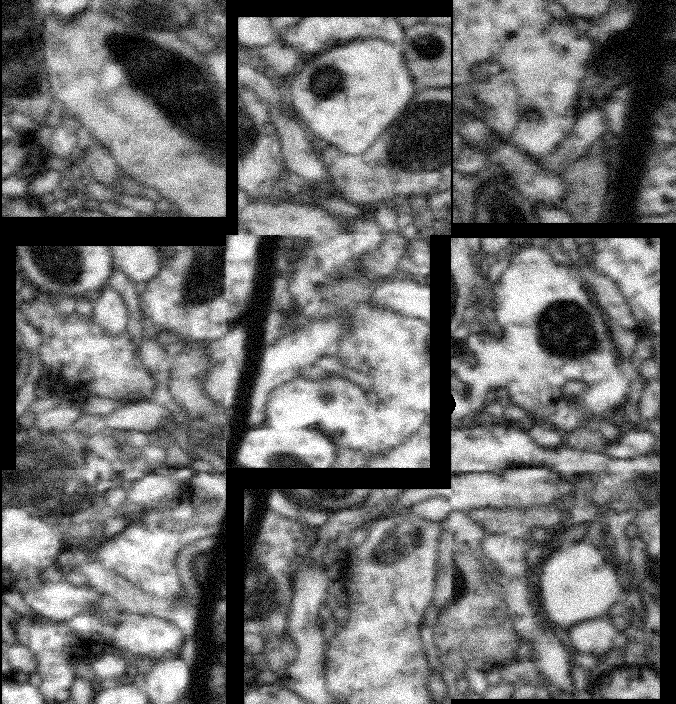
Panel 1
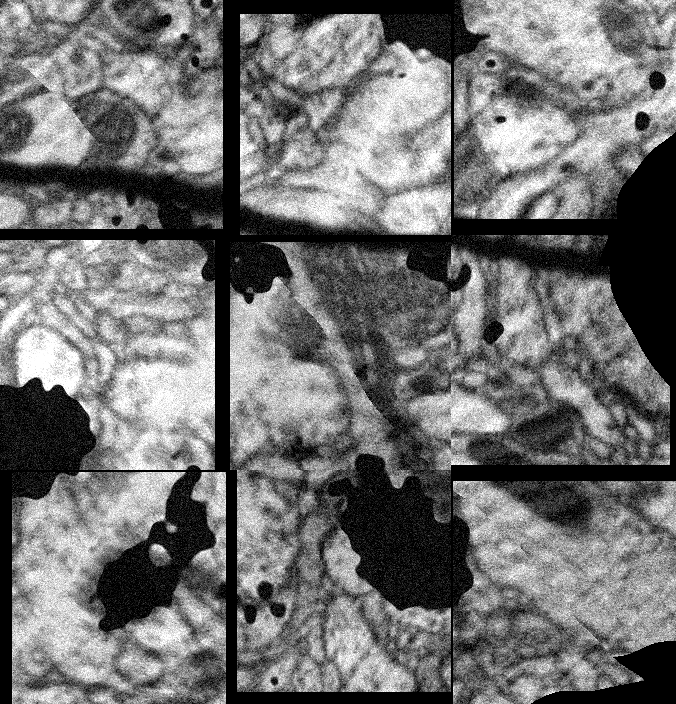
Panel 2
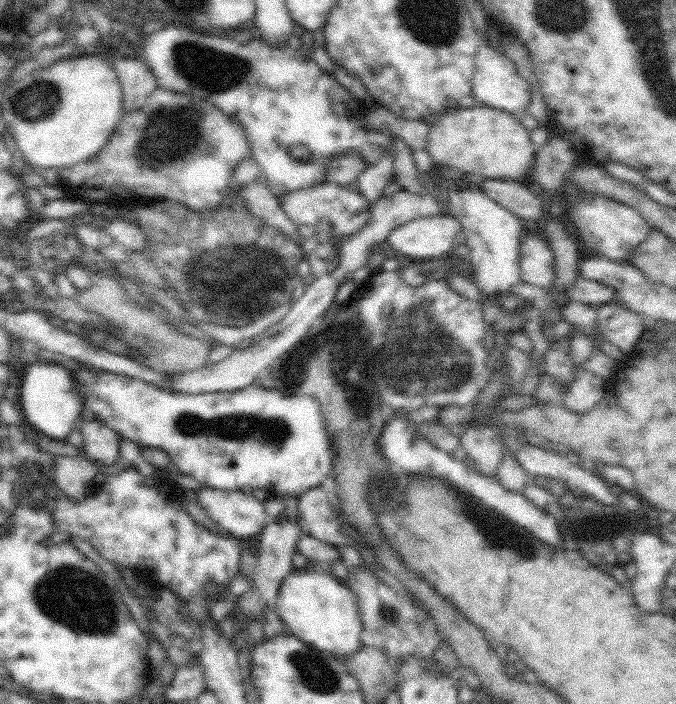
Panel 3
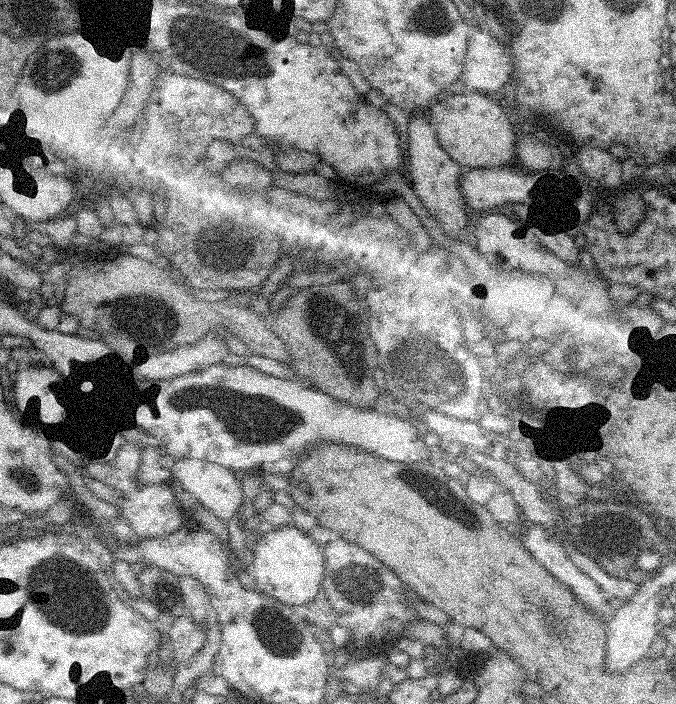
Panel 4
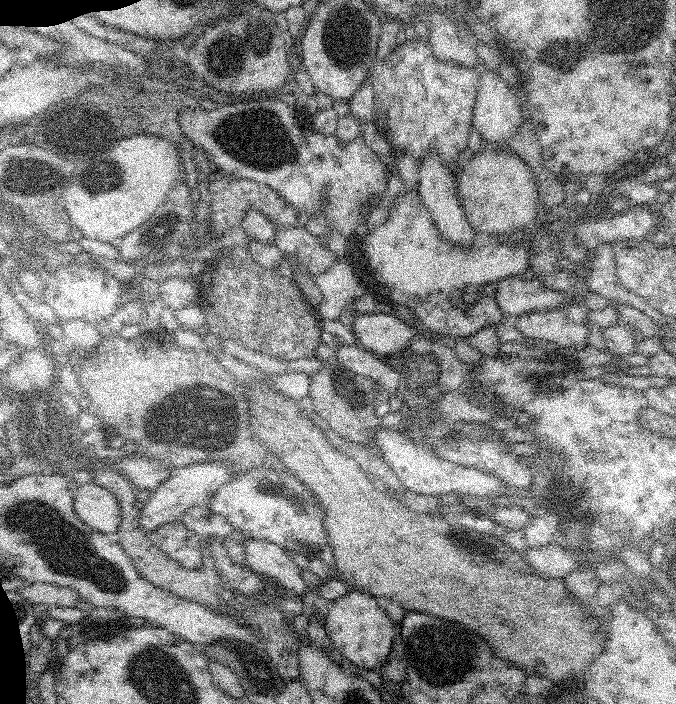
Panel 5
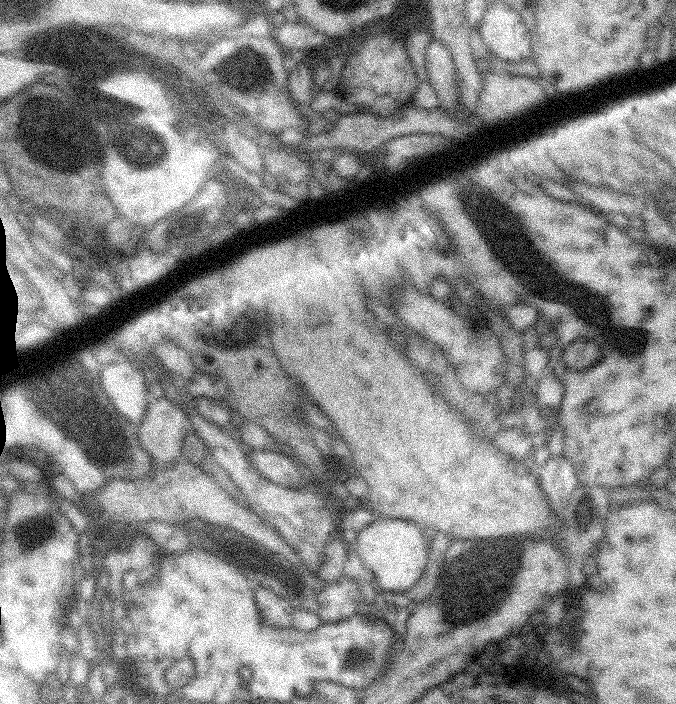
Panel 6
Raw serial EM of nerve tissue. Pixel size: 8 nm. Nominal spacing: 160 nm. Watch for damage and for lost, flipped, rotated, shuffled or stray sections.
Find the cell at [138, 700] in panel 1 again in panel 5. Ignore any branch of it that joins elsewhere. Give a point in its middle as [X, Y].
[269, 560]

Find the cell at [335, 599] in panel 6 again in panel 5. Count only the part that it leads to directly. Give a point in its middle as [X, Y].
[293, 697]

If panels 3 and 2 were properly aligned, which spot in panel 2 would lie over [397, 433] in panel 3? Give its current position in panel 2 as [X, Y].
[402, 380]

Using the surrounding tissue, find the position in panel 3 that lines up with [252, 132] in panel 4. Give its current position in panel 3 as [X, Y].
[268, 152]

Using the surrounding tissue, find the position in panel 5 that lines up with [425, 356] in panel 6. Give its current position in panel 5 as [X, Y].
[366, 458]

